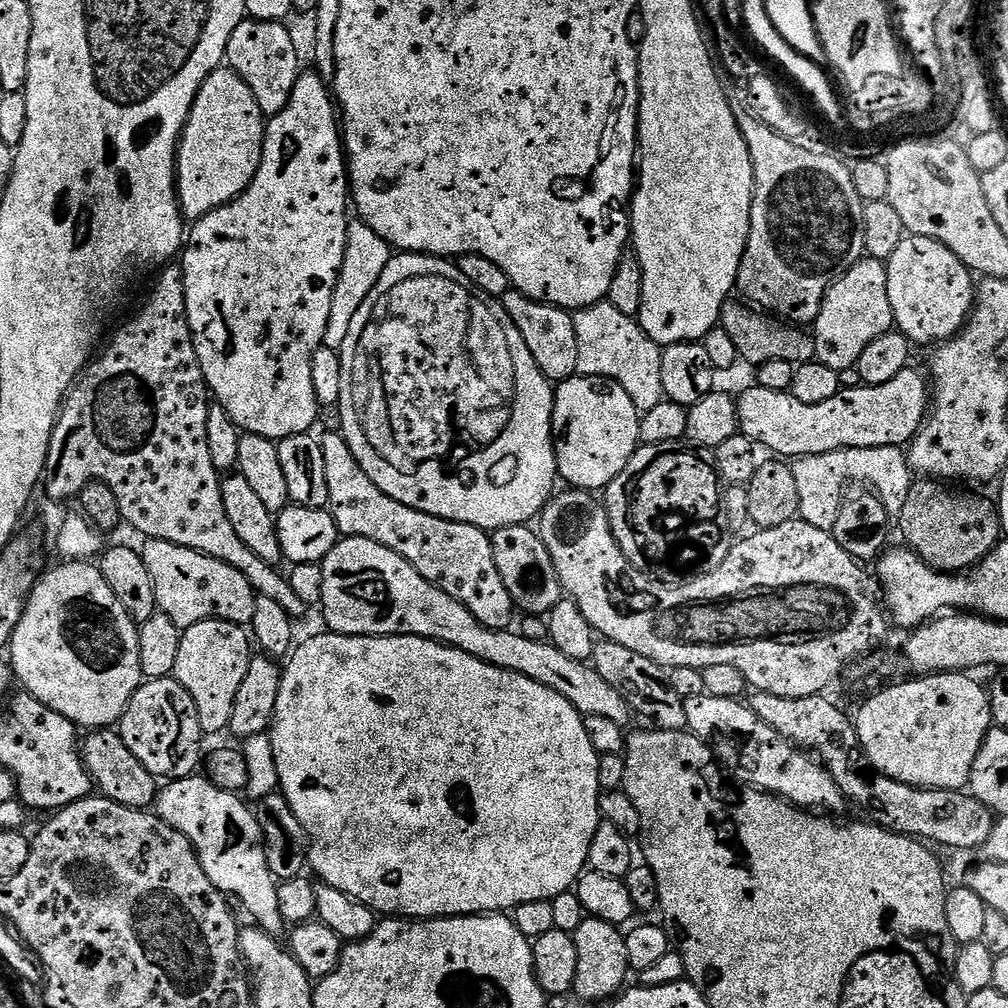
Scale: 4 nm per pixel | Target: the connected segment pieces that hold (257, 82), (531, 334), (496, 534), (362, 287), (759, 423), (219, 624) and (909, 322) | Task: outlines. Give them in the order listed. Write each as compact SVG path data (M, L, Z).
M243 20L234 34L230 34L226 64L238 74L238 78L242 78L242 82L246 82L246 86L250 86L250 94L254 94L258 106L268 118L277 116L290 102L294 82L302 71L287 23L274 20Z
M510 290L502 298L504 313L512 321L514 326L518 326L518 334L522 334L522 342L526 342L526 347L530 349L530 354L534 354L534 362L538 362L538 370L548 380L559 382L568 380L578 373L578 330L574 330L574 315L569 309L559 308L553 304L543 304L532 298L526 298L526 294Z
M523 524L495 529L491 533L494 562L498 562L498 574L502 574L506 590L510 590L513 605L519 611L521 608L521 613L544 618L560 600L565 599L566 593L542 538L530 529Z
M354 220L347 230L346 254L343 255L342 270L339 272L338 283L334 290L334 299L330 308L330 320L327 322L327 332L324 335L323 347L339 351L346 340L347 331L354 315L370 296L370 291L378 284L392 257L392 249L384 239L366 226L364 221Z
M904 368L882 386L841 387L834 398L818 402L818 406L798 402L791 391L751 386L736 400L736 410L740 413L739 435L762 442L769 453L780 458L830 454L843 448L905 447L922 429L930 406L927 377L914 368Z
M207 620L183 629L178 646L178 662L174 662L172 676L194 698L194 706L198 710L198 722L201 733L224 732L230 722L230 714L234 714L234 698L238 698L238 690L242 690L242 682L246 679L246 670L250 670L250 662L254 658L254 641L249 629L242 624L225 620Z
M905 235L902 246L886 261L886 267L892 319L898 331L913 345L936 346L952 339L972 315L977 289L973 273L942 242Z

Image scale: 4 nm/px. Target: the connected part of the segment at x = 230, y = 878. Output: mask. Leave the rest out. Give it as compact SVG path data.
M193 774L165 783L159 789L154 811L192 843L202 862L202 870L206 870L206 878L214 882L216 889L237 905L240 903L260 928L276 938L286 928L278 904L278 881L266 862L264 839L256 813L240 799L237 793L222 790L203 775Z

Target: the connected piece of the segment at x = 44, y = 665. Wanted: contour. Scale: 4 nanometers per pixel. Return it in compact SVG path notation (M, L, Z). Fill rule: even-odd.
M60 562L57 568L52 568L47 572L48 569L37 579L36 585L32 588L32 593L28 596L22 618L14 630L14 638L10 645L11 670L18 684L20 680L19 687L23 691L34 698L38 698L38 702L50 706L50 710L70 718L72 724L84 730L111 729L119 721L120 717L124 715L130 698L140 689L142 683L140 663L138 662L138 625L136 621L130 618L130 614L126 614L126 610L122 610L122 602L118 602L118 598L114 598L114 590L110 590L110 586L106 586L106 578L102 578L100 569L95 563Z

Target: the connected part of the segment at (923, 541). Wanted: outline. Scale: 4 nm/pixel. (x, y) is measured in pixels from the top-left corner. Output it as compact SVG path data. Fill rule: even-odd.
M931 478L913 483L910 498L898 521L903 543L935 572L963 574L976 567L996 549L1002 539L997 505L984 496L955 492L955 487Z

